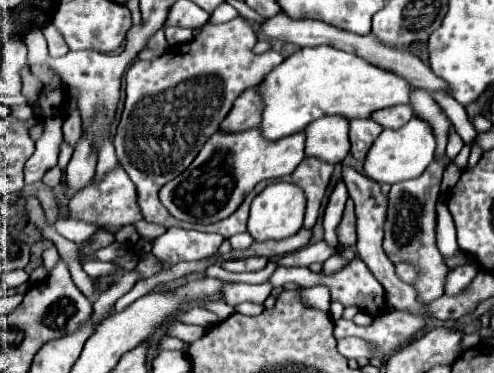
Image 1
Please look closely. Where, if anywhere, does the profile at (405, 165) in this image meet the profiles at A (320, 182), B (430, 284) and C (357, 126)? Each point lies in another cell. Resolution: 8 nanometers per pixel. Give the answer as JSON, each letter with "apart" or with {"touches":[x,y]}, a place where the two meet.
{"A":"apart","B":{"touches":[418,175]},"C":{"touches":[371,144]}}

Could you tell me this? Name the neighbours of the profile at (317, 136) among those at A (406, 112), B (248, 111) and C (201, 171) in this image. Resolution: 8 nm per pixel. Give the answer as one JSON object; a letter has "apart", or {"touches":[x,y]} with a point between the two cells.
{"A":"apart","B":"apart","C":{"touches":[304,143]}}

